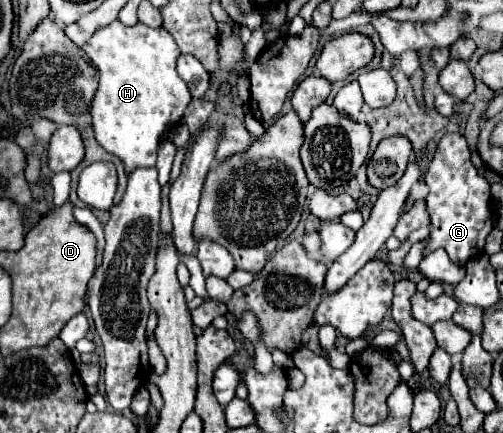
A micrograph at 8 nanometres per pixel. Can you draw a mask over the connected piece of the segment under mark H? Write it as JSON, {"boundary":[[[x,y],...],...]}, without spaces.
{"boundary":[[[113,21],[101,29],[97,29],[87,43],[81,45],[81,49],[87,53],[91,63],[99,71],[99,89],[91,103],[91,117],[93,117],[93,131],[99,145],[119,157],[125,165],[125,173],[133,173],[141,167],[155,167],[157,149],[161,143],[161,137],[165,131],[177,121],[181,121],[183,111],[187,109],[191,101],[191,93],[187,89],[187,83],[179,77],[175,63],[181,55],[175,39],[165,29],[151,29],[143,23],[137,23],[133,27],[123,25],[121,21]]]}

